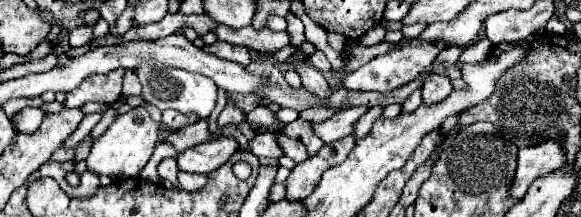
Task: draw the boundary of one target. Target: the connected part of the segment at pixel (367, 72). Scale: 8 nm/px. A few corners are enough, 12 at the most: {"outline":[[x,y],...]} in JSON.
{"outline":[[419,41],[375,57],[341,81],[389,93],[413,81],[445,43]]}

